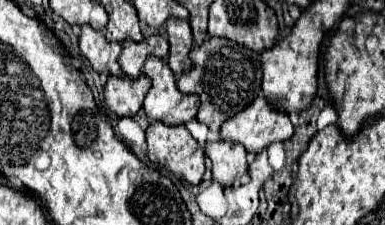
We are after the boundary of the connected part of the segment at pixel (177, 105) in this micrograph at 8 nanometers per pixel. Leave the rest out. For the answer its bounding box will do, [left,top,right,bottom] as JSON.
[143,57,199,125]

